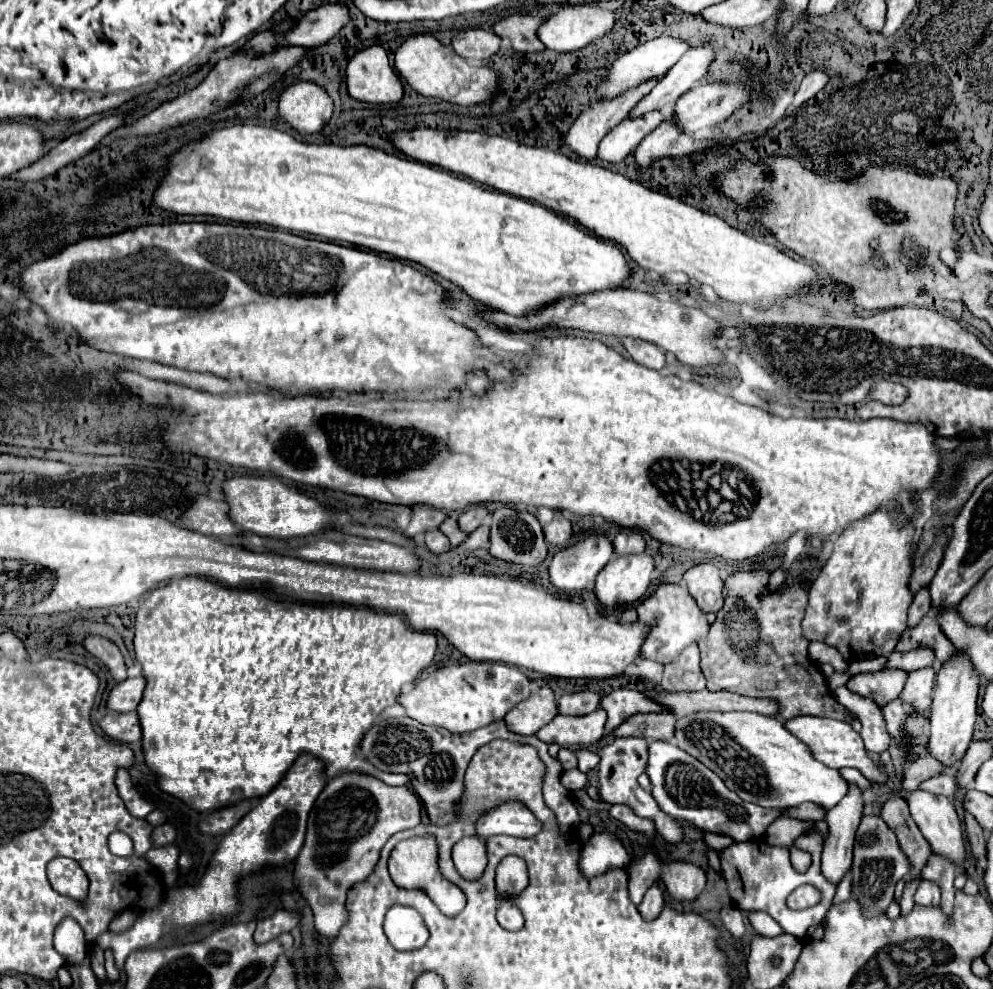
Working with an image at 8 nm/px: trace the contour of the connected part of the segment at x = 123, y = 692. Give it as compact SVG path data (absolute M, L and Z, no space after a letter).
M143 676L127 678L119 684L115 684L115 688L109 692L107 708L115 710L115 712L133 712L143 698L143 690L145 690Z

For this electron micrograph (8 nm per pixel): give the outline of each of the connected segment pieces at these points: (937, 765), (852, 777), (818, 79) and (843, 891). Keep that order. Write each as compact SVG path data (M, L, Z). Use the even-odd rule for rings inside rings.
M925 756L925 758L921 758L921 760L917 760L915 764L911 764L911 766L907 766L905 768L905 774L903 774L903 778L901 778L901 788L899 788L899 792L891 792L891 794L905 794L905 792L911 792L911 790L915 790L915 788L919 788L919 784L921 782L925 782L927 778L933 778L933 776L939 776L939 774L943 774L943 772L955 772L955 766L951 766L951 768L947 768L947 766L941 766L941 762L935 758L933 760L933 756Z
M844 767L839 769L839 772L847 782L857 784L863 792L871 788L869 780L867 780L857 769Z
M813 68L813 70L803 78L803 82L799 84L799 90L795 92L795 100L793 100L793 104L787 108L787 114L791 114L793 108L799 108L805 100L809 100L813 94L817 94L827 82L829 82L829 72L823 70L823 68Z
M851 870L847 872L847 876L843 876L843 880L837 886L837 894L835 894L835 904L837 902L845 902L851 898Z

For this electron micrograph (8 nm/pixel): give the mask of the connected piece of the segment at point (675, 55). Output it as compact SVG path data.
M657 36L655 40L649 40L641 46L635 46L633 50L629 50L627 54L623 54L621 58L617 58L613 62L613 68L609 72L609 76L603 80L603 84L599 86L595 98L609 98L609 96L619 96L621 92L625 92L627 88L633 88L649 78L655 78L659 74L665 74L685 52L689 50L689 44L681 38L673 38L673 36Z

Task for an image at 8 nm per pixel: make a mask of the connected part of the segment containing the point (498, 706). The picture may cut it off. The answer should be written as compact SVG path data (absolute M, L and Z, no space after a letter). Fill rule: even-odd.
M469 662L441 668L425 680L419 680L411 692L399 696L399 704L405 708L409 718L421 724L431 724L461 734L503 718L509 708L525 700L529 694L529 680L517 668L499 662Z

